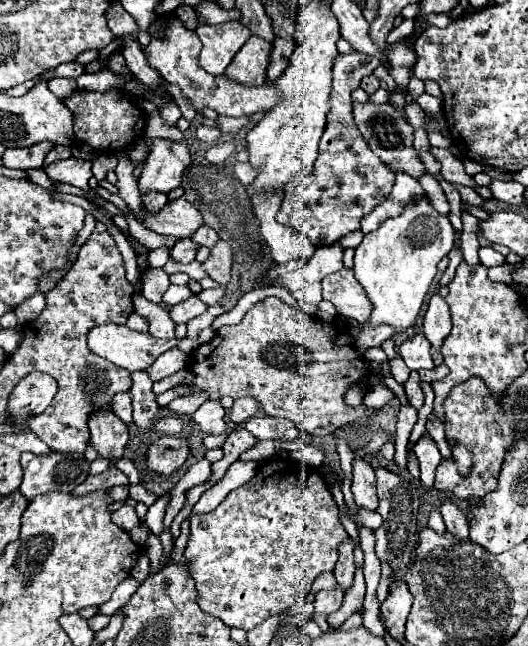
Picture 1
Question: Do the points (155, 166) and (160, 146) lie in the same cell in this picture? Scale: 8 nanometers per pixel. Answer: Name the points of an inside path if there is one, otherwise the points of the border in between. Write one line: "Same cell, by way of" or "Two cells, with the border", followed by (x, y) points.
Same cell, by way of (160, 156)

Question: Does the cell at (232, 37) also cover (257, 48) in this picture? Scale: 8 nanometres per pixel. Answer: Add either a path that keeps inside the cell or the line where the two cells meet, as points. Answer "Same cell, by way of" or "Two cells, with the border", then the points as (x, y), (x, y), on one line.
Two cells, with the border (224, 74), (225, 69), (232, 63), (233, 57), (235, 57), (235, 55), (245, 46), (247, 39), (249, 39), (249, 37), (252, 36)

